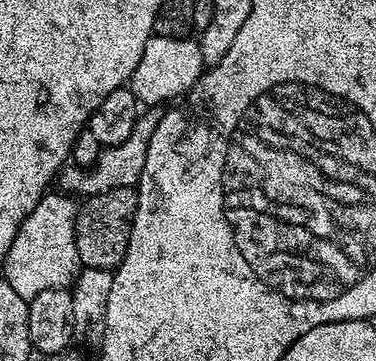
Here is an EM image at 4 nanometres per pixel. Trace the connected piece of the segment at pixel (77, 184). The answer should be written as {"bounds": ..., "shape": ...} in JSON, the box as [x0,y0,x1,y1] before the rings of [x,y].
{"bounds":[57,106,164,199],"shape":[[[148,106],[142,110],[137,123],[134,124],[133,133],[125,139],[125,143],[106,146],[90,167],[74,163],[64,165],[57,176],[58,188],[68,195],[78,195],[80,198],[86,199],[98,193],[109,191],[111,188],[134,188],[138,186],[141,173],[145,167],[149,139],[152,137],[153,131],[157,129],[157,124],[162,119],[164,112],[162,106]]]}

